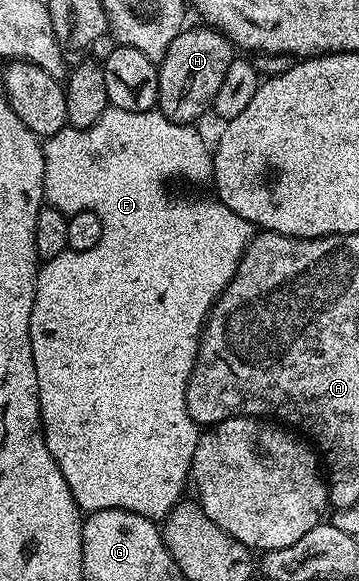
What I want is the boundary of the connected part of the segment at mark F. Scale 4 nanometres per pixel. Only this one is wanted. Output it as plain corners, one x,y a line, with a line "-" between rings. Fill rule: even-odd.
113,107
106,108
102,115
97,119
96,123
92,123
87,129
67,127
61,129
56,135
45,138
42,146
42,154
44,155
44,201
45,204
56,207
61,213
67,215
71,213
79,213
80,211
92,211
96,215
100,215
102,225
104,226
104,235
100,235
100,243
96,243
96,247
92,247
88,251
76,251
75,249
67,249
65,253
56,255
56,259
45,262
38,270
38,278
36,279
36,291
34,292
34,302
32,303
32,315
30,316
30,342
32,343
32,359
36,367
36,379
38,380
38,410
42,416
42,438
46,440
48,451
52,455
54,462
60,467
60,471
64,475
64,479
68,483
68,487
72,491
72,495
76,499
79,509
87,514
96,511
104,511
105,509
123,509
124,511
132,511
139,513
151,519
164,519
174,510
174,506
183,500
184,493
182,488
186,485
186,479
191,476
193,467
193,455
196,454
198,438
200,436
200,426
196,424
188,415
188,405
186,403
186,385
190,382
190,376
194,370
196,363
196,355
198,354
198,342
202,340
202,328
206,325
206,318
210,316
210,308
213,307
215,299
224,291
224,287
228,287
228,283
236,275
236,267
240,263
240,259
244,255
244,251
248,247
248,243
254,238
256,226
248,219
244,219
240,215
236,215
236,211
232,211
225,203
217,199
211,201
174,201
171,205
165,205
162,202
161,189
165,187
166,180
169,177
179,177
182,181
206,181
209,182
214,176
214,159
212,156
211,146
206,146
206,141
197,133
193,124
182,124
180,122
169,121
164,114
154,109
149,109
143,113
136,111
124,111
123,109
115,109

